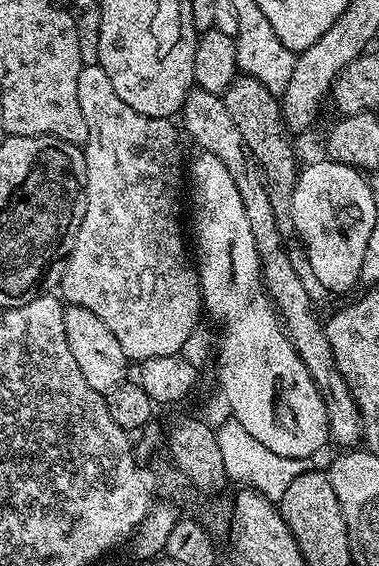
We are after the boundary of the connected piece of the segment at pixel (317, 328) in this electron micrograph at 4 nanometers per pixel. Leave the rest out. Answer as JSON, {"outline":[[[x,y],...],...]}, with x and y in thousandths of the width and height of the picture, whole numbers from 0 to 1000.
{"outline":[[[515,155],[507,157],[504,168],[488,177],[478,196],[480,208],[478,223],[488,231],[491,242],[496,237],[525,256],[522,263],[533,270],[573,276],[573,283],[583,283],[583,290],[594,290],[604,311],[615,311],[615,325],[625,325],[625,346],[636,346],[636,362],[646,367],[646,382],[657,387],[657,403],[668,410],[668,431],[678,431],[683,479],[694,482],[694,511],[702,512],[704,525],[715,528],[734,560],[752,578],[752,588],[768,601],[770,615],[784,622],[784,629],[794,629],[805,650],[831,675],[831,684],[842,687],[842,698],[852,701],[858,728],[868,735],[871,779],[876,783],[887,781],[894,792],[934,790],[945,783],[937,779],[950,779],[958,763],[958,742],[947,737],[947,716],[931,707],[931,700],[921,693],[921,682],[910,678],[910,671],[889,650],[889,636],[879,636],[879,615],[868,615],[868,601],[863,599],[855,571],[847,567],[847,562],[842,569],[828,544],[821,542],[828,541],[826,528],[815,523],[805,502],[794,502],[794,493],[784,489],[784,481],[773,473],[773,459],[763,459],[763,440],[752,433],[741,412],[731,410],[728,385],[720,383],[720,366],[710,360],[704,325],[694,320],[691,306],[673,281],[665,279],[657,261],[641,251],[641,242],[625,226],[625,219],[615,219],[615,205],[604,205],[604,198],[594,191],[580,168],[549,159]]]}

